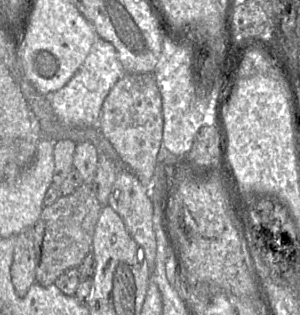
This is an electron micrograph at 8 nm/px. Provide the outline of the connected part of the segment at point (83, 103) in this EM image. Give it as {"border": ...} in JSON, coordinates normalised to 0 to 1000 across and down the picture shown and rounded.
{"border":[[[327,114],[280,200],[233,257],[203,283],[147,302],[190,371],[220,397],[327,403],[343,327],[417,229],[377,140]]]}

